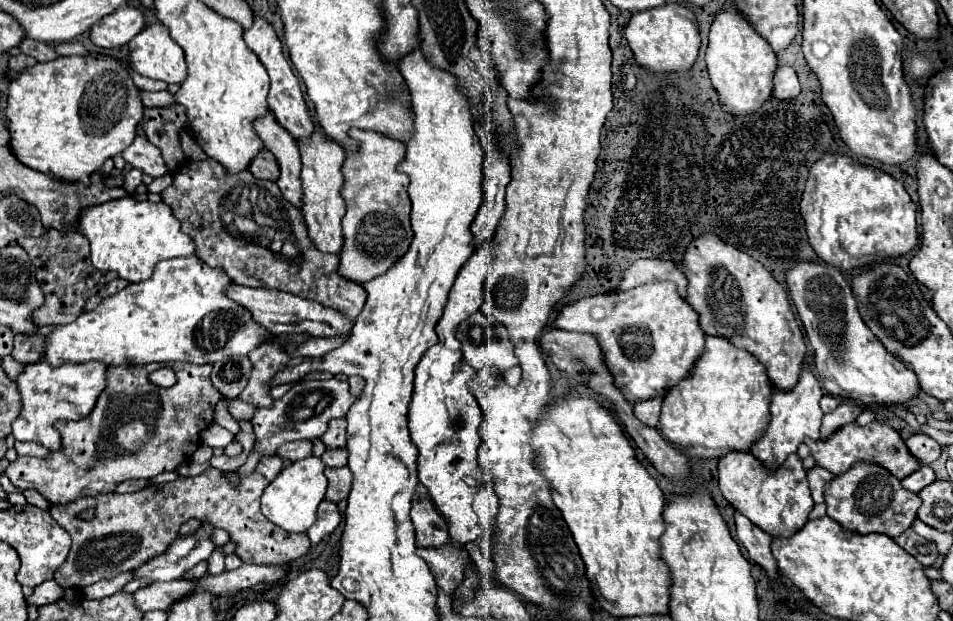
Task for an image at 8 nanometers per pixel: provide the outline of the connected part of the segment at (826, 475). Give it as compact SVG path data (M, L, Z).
M814 466L808 470L808 484L810 484L810 490L812 490L812 498L814 502L824 502L824 496L822 496L822 488L826 482L830 482L834 476L832 472L828 472L826 468L820 468L820 466Z

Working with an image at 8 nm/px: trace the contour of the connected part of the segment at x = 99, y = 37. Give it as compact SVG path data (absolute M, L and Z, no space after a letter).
M122 6L104 16L100 26L92 26L90 40L100 48L120 48L144 28L144 12L134 6Z

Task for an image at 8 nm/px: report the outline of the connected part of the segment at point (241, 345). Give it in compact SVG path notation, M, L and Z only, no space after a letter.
M198 256L158 262L152 278L138 284L128 284L118 294L104 298L92 312L82 312L80 318L76 318L76 322L58 326L46 338L46 354L42 356L42 360L50 364L62 364L64 360L76 364L100 360L106 366L118 366L150 362L212 364L228 356L246 356L250 350L264 344L270 332L264 326L260 326L246 308L242 308L238 302L226 296L226 290L232 284L232 278L228 278L224 270L210 268L208 264L200 262Z

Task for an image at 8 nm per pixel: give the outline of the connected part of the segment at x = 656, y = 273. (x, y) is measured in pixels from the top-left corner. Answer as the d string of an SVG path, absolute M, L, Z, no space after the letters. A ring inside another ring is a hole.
M640 258L640 260L636 260L624 272L618 286L612 288L612 290L614 292L628 290L628 288L636 288L636 286L646 284L646 282L660 282L660 280L674 282L680 290L680 296L686 296L686 278L684 278L684 274L676 268L674 262L660 260L660 258Z

